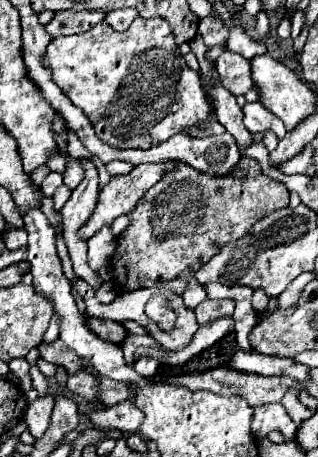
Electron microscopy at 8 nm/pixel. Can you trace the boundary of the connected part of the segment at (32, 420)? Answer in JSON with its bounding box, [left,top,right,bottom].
[24,396,54,440]

